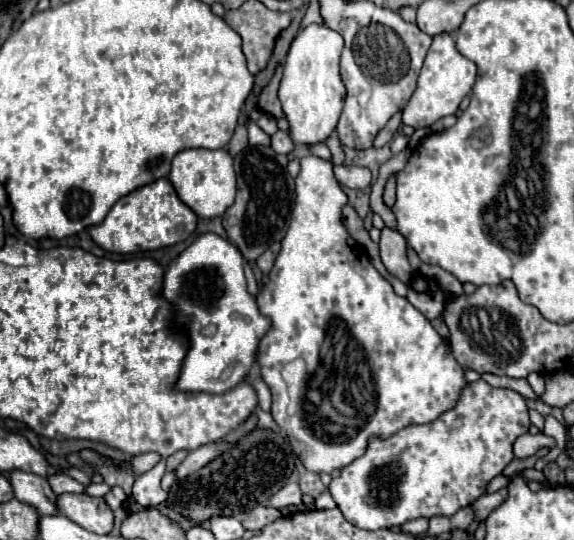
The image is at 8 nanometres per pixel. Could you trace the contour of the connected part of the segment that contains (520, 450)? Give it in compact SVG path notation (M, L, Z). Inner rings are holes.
M521 434L515 444L513 444L513 452L515 452L515 458L519 460L525 460L529 456L533 456L537 450L541 448L555 448L555 440L551 436L545 436L545 434Z

